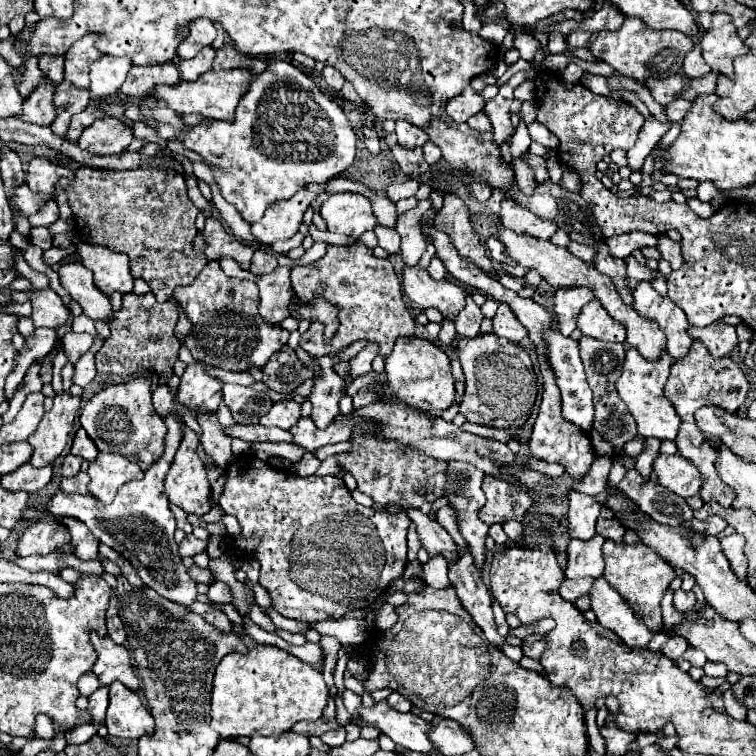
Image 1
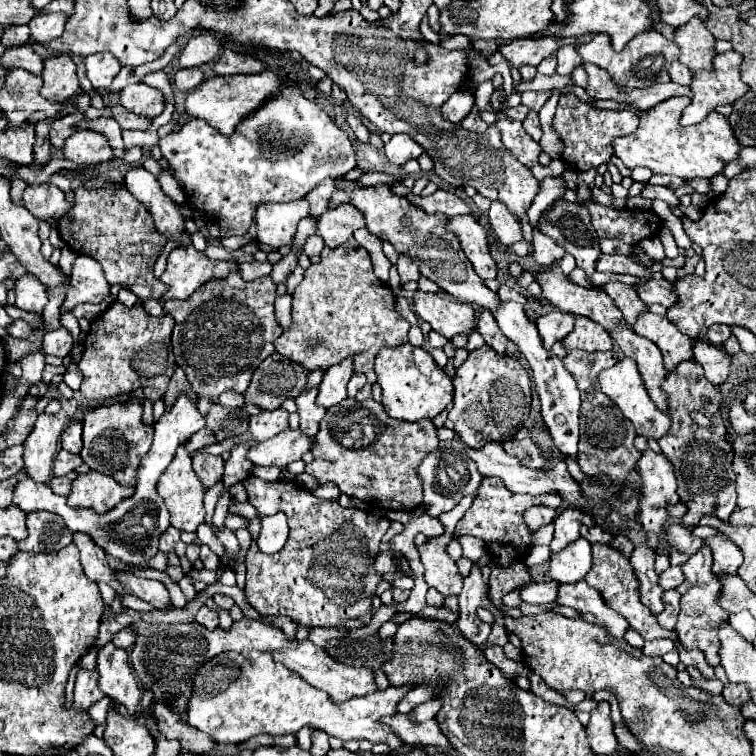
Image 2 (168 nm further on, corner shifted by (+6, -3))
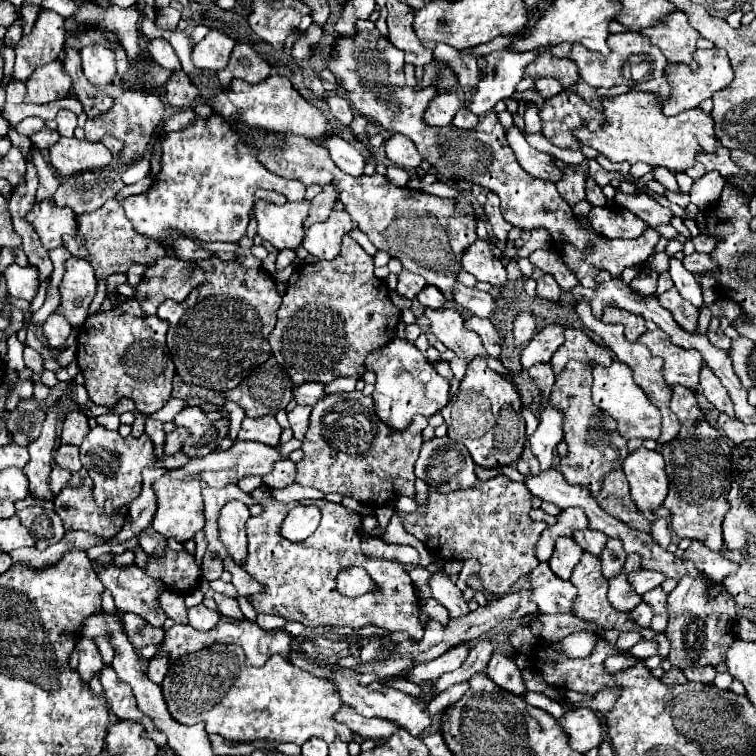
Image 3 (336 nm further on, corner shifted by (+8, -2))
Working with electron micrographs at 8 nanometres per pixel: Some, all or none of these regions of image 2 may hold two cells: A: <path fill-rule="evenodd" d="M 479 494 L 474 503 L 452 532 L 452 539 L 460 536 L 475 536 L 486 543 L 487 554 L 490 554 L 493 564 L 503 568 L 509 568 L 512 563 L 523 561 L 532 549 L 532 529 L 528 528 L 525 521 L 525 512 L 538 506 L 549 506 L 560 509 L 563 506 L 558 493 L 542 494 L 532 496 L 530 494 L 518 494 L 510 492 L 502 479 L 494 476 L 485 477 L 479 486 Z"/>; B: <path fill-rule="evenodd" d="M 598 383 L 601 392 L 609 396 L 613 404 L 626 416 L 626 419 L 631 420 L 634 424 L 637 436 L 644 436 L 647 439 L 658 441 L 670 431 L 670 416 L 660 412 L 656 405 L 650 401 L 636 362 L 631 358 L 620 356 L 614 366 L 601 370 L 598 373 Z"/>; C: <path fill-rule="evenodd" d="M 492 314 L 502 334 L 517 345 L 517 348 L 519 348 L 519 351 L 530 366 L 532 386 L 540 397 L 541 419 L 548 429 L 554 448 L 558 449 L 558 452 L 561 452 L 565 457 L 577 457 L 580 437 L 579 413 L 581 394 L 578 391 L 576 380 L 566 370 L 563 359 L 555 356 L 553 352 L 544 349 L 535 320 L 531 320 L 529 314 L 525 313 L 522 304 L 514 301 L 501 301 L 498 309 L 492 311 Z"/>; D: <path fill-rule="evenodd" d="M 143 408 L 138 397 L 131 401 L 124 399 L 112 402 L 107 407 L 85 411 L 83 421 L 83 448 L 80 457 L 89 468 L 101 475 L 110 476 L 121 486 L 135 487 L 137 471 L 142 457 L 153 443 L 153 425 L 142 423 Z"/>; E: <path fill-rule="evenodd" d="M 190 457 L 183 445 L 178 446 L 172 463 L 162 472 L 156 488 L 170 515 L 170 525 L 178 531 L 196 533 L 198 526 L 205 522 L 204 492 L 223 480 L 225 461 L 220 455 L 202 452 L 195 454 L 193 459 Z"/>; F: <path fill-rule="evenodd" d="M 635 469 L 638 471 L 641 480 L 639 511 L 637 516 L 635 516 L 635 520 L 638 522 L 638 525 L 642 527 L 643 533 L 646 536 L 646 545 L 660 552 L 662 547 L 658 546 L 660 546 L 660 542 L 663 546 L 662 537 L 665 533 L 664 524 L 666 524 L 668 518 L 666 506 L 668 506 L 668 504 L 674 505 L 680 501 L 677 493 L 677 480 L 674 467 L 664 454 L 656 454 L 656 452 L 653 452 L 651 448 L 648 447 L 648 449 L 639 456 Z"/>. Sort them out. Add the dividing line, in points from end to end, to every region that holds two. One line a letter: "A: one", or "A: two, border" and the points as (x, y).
A: one
B: one
C: one
D: one
E: two, border (193, 459), (193, 472), (204, 491)
F: one

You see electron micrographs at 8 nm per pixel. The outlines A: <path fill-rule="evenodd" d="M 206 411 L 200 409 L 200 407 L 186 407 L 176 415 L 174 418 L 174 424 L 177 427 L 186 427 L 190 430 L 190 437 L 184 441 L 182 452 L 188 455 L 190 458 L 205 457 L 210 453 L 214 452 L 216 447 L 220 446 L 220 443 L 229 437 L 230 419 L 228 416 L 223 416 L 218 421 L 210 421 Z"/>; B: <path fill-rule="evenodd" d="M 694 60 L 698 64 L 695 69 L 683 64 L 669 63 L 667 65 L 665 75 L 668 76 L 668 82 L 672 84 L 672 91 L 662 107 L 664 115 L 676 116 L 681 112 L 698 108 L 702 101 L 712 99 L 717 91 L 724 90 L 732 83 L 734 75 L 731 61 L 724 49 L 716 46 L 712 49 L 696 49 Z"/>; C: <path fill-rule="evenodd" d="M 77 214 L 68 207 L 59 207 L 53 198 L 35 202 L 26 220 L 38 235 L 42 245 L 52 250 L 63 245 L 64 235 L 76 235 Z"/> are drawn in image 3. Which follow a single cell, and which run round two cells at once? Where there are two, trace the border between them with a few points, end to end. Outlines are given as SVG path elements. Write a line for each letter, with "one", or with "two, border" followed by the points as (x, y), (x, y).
A: one
B: one
C: one

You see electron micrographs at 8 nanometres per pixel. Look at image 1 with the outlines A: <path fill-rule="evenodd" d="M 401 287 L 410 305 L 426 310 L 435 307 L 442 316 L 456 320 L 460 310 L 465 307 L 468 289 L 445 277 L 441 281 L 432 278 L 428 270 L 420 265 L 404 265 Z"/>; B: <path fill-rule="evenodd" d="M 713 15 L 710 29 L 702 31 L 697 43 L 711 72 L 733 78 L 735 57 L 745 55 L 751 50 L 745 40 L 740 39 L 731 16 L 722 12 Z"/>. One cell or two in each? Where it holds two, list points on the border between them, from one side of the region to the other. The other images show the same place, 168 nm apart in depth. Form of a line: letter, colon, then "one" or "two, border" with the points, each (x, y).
A: one
B: one

